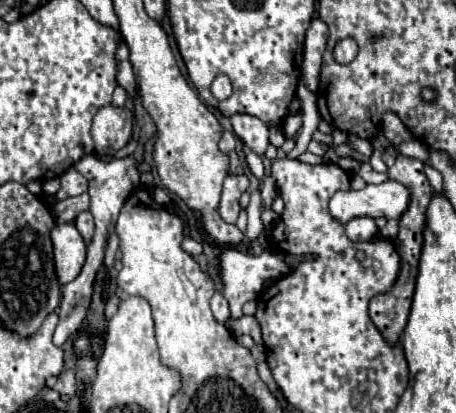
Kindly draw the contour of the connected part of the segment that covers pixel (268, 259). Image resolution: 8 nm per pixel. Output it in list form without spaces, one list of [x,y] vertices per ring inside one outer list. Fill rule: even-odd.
[[[225,250],[221,254],[221,280],[225,286],[225,298],[229,300],[229,308],[231,308],[231,318],[237,320],[243,316],[241,308],[247,300],[253,300],[261,294],[261,288],[265,284],[265,280],[279,280],[283,276],[289,274],[289,266],[285,262],[285,256],[277,250],[265,250],[259,256],[251,256],[243,250]]]

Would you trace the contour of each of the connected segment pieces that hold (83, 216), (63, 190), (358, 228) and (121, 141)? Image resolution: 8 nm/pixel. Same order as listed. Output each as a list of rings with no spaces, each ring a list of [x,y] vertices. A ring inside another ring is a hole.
[[[89,210],[81,212],[81,214],[75,218],[75,226],[77,226],[77,230],[81,232],[81,236],[85,238],[85,242],[89,244],[91,236],[93,236],[93,216],[91,216],[91,212],[89,212]]]
[[[75,168],[65,170],[65,172],[59,176],[59,180],[61,180],[61,188],[59,188],[59,192],[57,192],[57,200],[63,200],[63,198],[67,198],[67,196],[79,196],[79,194],[87,192],[87,188],[89,188],[87,178],[81,176]]]
[[[353,218],[345,224],[345,234],[353,242],[367,242],[377,236],[377,226],[373,218]]]
[[[101,108],[91,126],[91,136],[97,154],[113,156],[131,138],[131,112],[127,108]]]

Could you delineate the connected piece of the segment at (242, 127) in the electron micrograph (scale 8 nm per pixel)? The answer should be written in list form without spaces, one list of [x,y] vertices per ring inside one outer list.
[[[235,114],[231,116],[233,132],[259,156],[265,154],[269,146],[269,128],[255,116],[249,114]]]

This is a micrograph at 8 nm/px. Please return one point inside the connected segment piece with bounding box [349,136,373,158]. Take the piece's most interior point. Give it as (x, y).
(365, 147)

